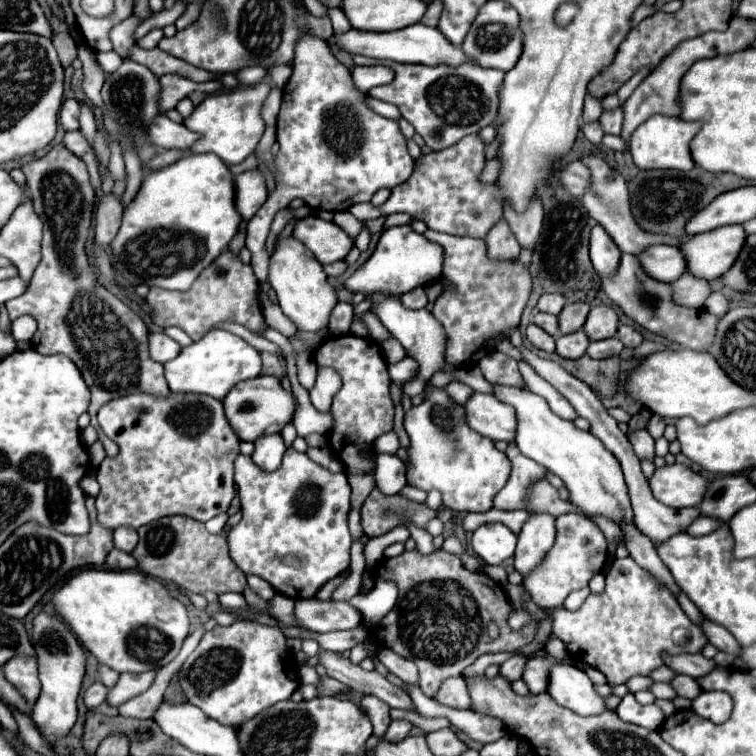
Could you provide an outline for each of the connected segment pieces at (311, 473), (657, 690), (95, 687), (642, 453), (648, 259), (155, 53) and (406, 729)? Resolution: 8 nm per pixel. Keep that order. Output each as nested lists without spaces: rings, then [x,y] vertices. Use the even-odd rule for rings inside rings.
[[[288,448],[278,470],[266,472],[258,468],[252,458],[238,456],[234,460],[234,482],[238,486],[242,520],[228,532],[228,550],[234,564],[246,574],[256,574],[268,580],[276,592],[300,600],[314,598],[316,592],[332,578],[350,566],[350,486],[346,474],[332,474],[324,466],[312,462],[306,454]]]
[[[656,682],[650,688],[650,692],[654,692],[656,698],[668,698],[668,700],[674,700],[678,696],[678,694],[674,694],[674,688],[670,684],[666,684],[666,682]]]
[[[94,682],[86,692],[84,692],[84,702],[86,702],[86,708],[98,708],[104,698],[108,694],[108,688],[102,684],[102,682]]]
[[[634,430],[634,434],[630,434],[630,444],[640,458],[654,458],[654,438],[646,430]]]
[[[654,244],[640,254],[636,254],[642,272],[658,282],[678,280],[686,272],[686,262],[682,252],[670,244]]]
[[[134,46],[128,56],[130,60],[136,60],[144,66],[148,66],[156,76],[164,76],[164,74],[178,74],[184,78],[190,78],[194,82],[208,82],[208,80],[216,80],[220,78],[220,74],[214,72],[206,72],[202,68],[196,68],[184,60],[178,60],[174,56],[170,56],[168,52],[162,52],[160,48],[152,48],[152,50],[142,50],[138,46]]]
[[[392,720],[392,724],[390,724],[388,732],[384,734],[384,738],[388,742],[402,742],[410,734],[410,730],[412,730],[412,722],[408,722],[408,720]]]

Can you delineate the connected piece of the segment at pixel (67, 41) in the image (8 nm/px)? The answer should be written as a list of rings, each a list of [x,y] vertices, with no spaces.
[[[69,33],[57,34],[53,39],[53,44],[63,67],[71,65],[72,61],[77,57],[77,44],[71,35]]]

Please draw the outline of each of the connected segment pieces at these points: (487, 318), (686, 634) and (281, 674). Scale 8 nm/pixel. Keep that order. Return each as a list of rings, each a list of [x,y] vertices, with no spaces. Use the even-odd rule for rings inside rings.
[[[426,230],[424,236],[430,242],[436,242],[444,248],[444,268],[442,268],[442,280],[452,284],[448,290],[442,292],[442,296],[434,302],[432,314],[442,322],[448,334],[448,346],[446,346],[446,360],[452,366],[464,366],[464,364],[478,364],[482,356],[498,350],[498,344],[504,340],[510,340],[510,332],[518,326],[520,314],[528,302],[530,294],[530,276],[526,274],[526,266],[516,260],[492,260],[486,252],[486,244],[480,238],[460,238],[450,236],[434,230]]]
[[[632,558],[614,560],[612,568],[606,574],[604,592],[590,594],[586,598],[586,602],[574,612],[570,612],[566,608],[558,608],[554,612],[544,612],[542,608],[538,608],[530,602],[528,594],[524,594],[524,606],[528,612],[534,612],[534,616],[538,616],[538,620],[552,616],[552,620],[554,620],[552,632],[564,642],[570,658],[578,664],[586,664],[586,666],[600,670],[606,676],[610,686],[626,684],[634,676],[648,676],[652,670],[664,666],[664,656],[698,654],[708,644],[702,628],[688,620],[688,616],[678,606],[676,598],[664,586],[660,586],[646,570],[642,570]]]
[[[240,620],[230,626],[214,626],[210,632],[204,632],[198,648],[188,656],[182,670],[178,672],[178,684],[184,690],[188,702],[202,708],[206,716],[218,720],[220,724],[238,728],[276,702],[288,700],[292,696],[292,692],[298,688],[298,666],[286,648],[286,636],[280,628]]]

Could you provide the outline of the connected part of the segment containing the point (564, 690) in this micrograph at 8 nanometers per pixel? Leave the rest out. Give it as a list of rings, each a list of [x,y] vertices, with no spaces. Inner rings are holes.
[[[554,666],[550,670],[548,694],[560,704],[582,716],[594,716],[608,710],[606,700],[594,690],[594,684],[576,666]]]

